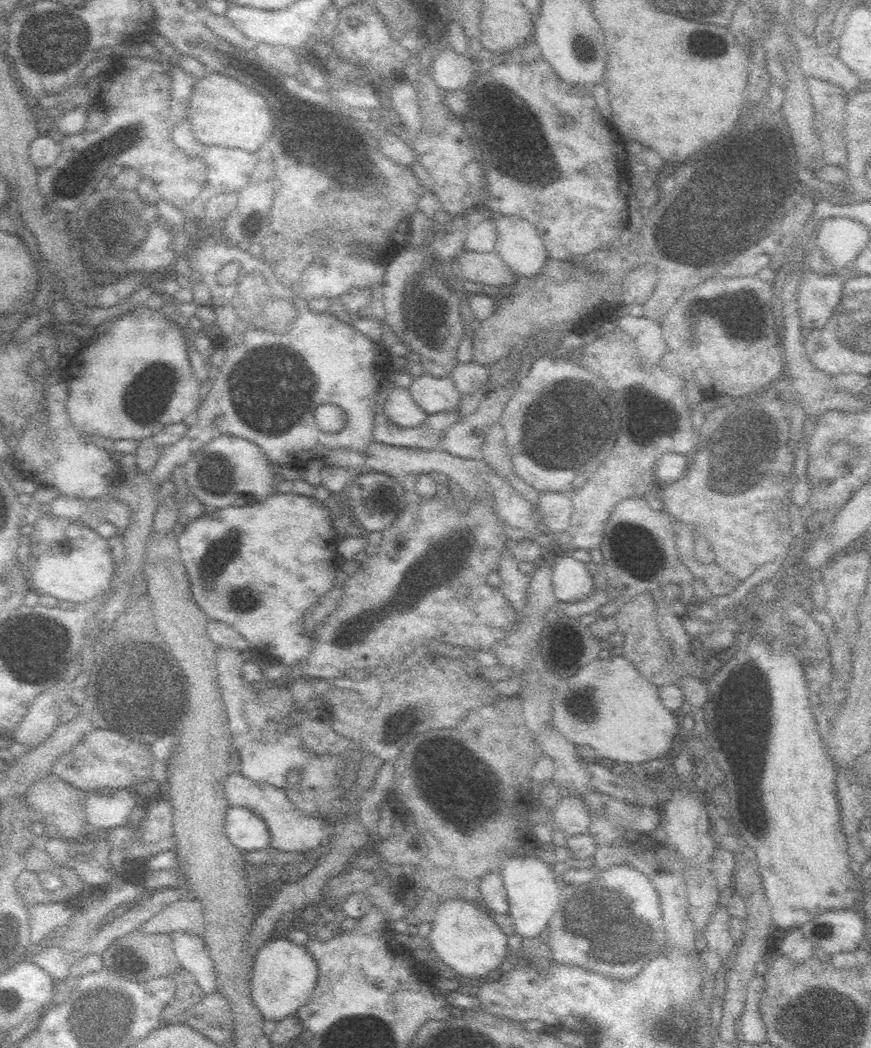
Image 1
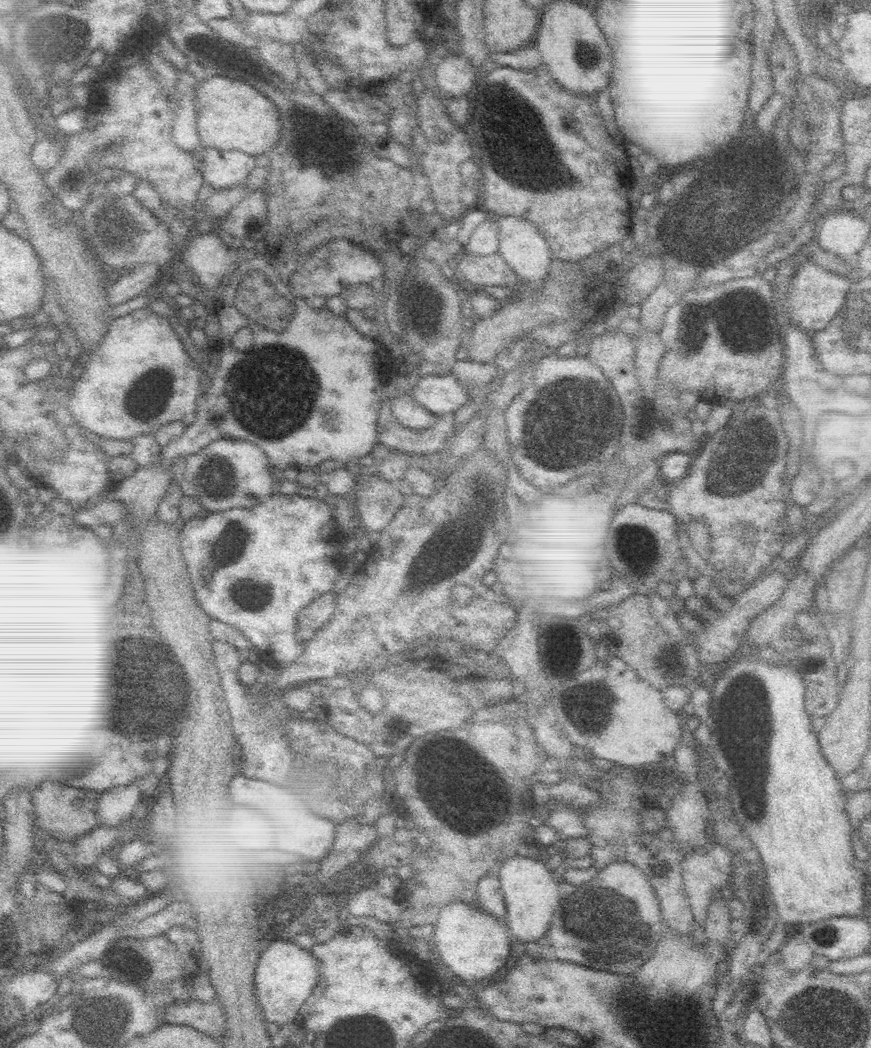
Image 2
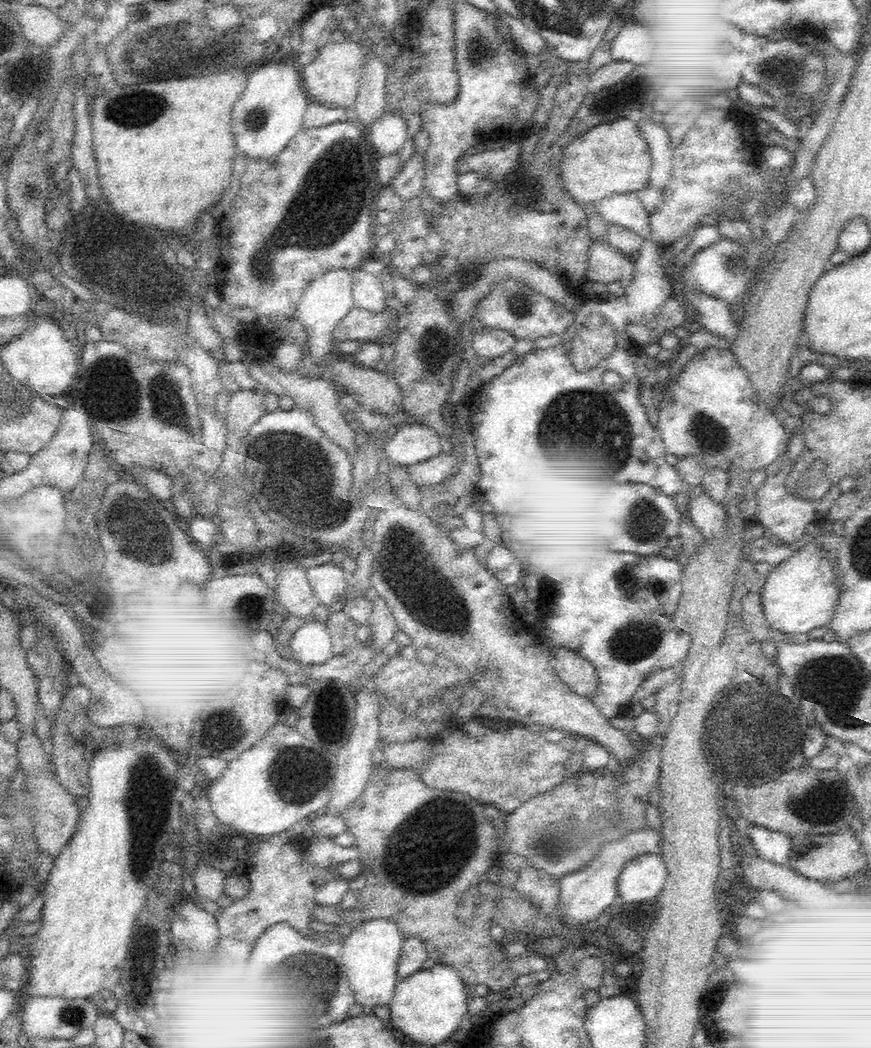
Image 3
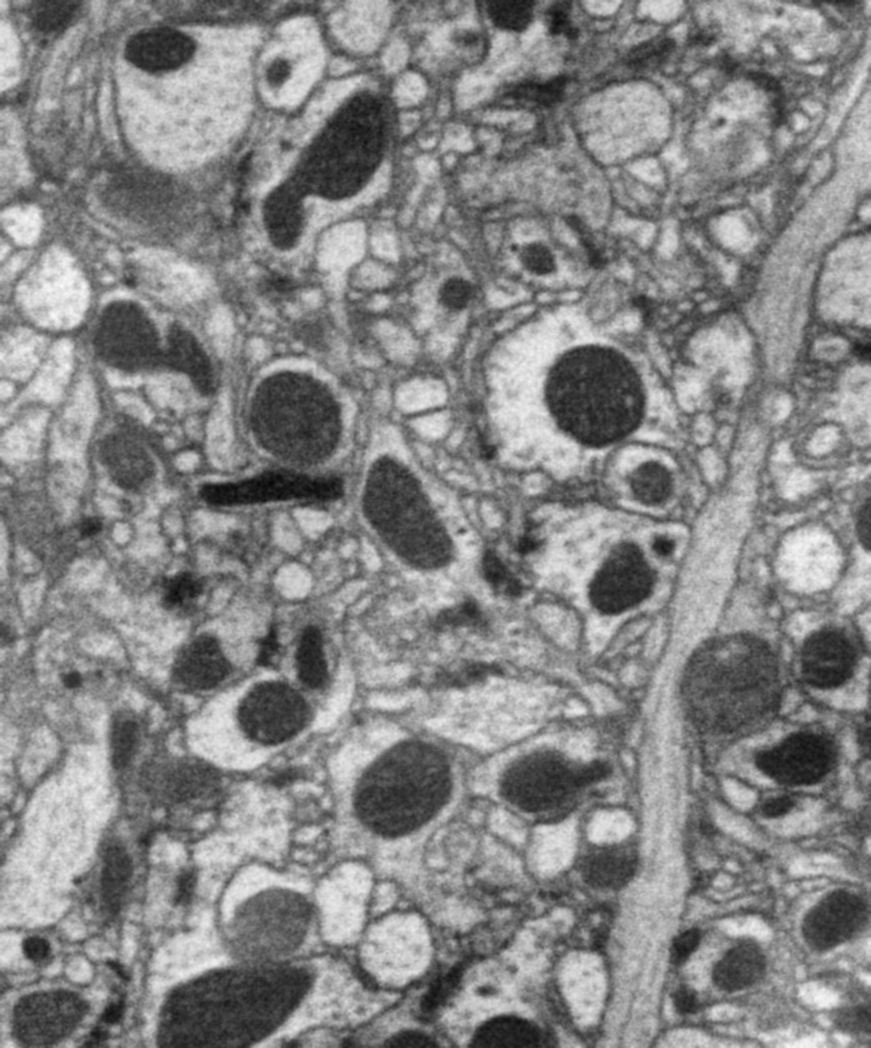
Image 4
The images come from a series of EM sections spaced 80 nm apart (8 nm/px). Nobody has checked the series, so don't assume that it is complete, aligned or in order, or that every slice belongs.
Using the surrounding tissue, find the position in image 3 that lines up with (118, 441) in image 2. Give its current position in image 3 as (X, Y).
(742, 478)

